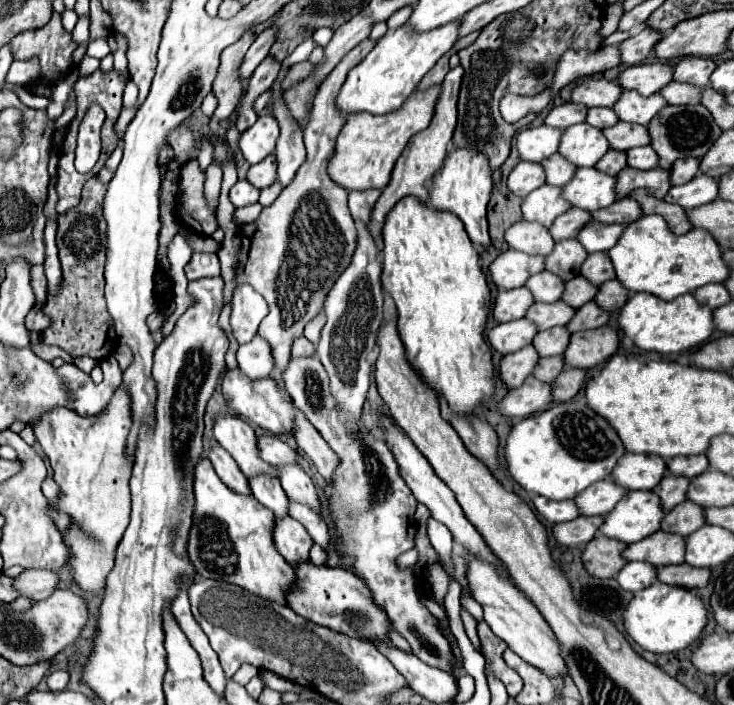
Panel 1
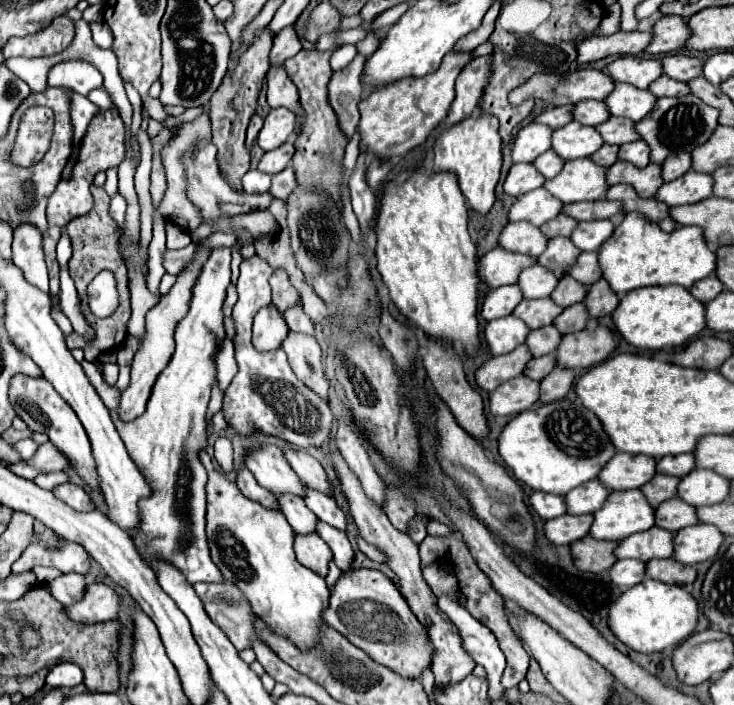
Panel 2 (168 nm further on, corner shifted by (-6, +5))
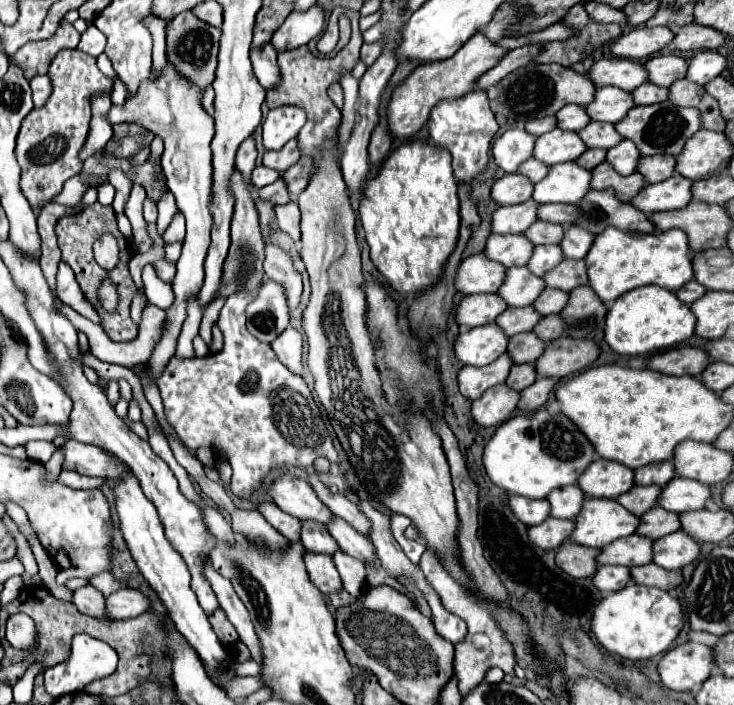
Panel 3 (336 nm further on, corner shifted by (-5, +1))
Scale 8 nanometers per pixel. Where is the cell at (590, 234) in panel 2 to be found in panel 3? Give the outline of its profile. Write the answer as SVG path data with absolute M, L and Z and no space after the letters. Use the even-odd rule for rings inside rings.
M567 229L563 241L559 243L565 259L583 259L591 249L593 235L585 229Z

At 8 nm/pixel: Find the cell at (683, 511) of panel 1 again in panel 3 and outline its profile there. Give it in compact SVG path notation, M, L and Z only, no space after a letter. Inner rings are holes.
M653 507L645 515L641 515L641 521L639 521L639 527L635 533L649 537L649 539L659 539L659 537L675 533L679 529L681 529L681 523L679 523L677 513L665 511L663 507Z

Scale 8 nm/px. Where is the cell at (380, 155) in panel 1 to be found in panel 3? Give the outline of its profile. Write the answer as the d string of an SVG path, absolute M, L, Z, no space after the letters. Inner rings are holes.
M479 33L479 35L471 37L459 49L459 53L455 53L453 57L419 65L399 87L393 89L393 95L391 95L389 107L387 107L391 135L411 139L425 125L425 121L429 119L429 111L439 103L439 99L455 99L455 97L461 97L469 91L473 91L477 79L485 71L495 67L495 63L499 63L499 59L507 51L509 49L497 45L495 41L491 41Z

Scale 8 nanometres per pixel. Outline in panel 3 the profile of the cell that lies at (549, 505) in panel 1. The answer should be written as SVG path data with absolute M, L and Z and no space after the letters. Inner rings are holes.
M511 495L509 509L525 525L539 525L549 517L549 503L545 499L525 499Z

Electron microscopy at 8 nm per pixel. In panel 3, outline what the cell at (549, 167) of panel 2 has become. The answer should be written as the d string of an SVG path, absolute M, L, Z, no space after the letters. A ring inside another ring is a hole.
M531 157L531 159L527 159L525 163L521 163L517 171L519 171L521 175L525 175L527 179L531 179L531 183L537 183L539 179L543 179L543 177L547 175L549 169L547 169L543 163L539 163L537 159Z

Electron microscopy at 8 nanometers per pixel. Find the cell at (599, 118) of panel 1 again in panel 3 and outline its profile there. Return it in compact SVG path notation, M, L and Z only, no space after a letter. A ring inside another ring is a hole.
M565 105L563 109L557 111L555 119L557 119L557 127L567 131L579 131L589 123L589 115L581 105Z

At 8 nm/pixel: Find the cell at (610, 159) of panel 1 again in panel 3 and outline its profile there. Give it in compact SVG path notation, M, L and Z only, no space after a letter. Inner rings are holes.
M587 149L583 155L579 155L579 159L575 163L583 169L593 169L595 165L599 165L603 161L605 161L605 149Z

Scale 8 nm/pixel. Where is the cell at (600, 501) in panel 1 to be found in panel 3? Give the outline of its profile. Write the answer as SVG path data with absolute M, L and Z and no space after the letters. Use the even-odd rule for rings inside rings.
M577 485L571 487L559 487L547 495L549 505L551 505L551 517L557 519L575 519L577 513L581 511L583 505L583 491Z

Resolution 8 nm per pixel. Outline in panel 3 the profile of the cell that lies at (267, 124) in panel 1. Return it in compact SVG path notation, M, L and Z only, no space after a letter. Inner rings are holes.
M277 107L271 109L263 123L263 145L265 149L279 149L289 139L297 137L307 117L301 107Z

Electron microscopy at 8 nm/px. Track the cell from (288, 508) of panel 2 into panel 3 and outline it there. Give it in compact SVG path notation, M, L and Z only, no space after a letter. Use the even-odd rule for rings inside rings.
M305 521L303 529L301 529L301 543L307 551L311 553L323 553L323 555L335 555L335 551L339 551L339 545L335 543L335 539L331 539L329 531L315 523L315 521Z

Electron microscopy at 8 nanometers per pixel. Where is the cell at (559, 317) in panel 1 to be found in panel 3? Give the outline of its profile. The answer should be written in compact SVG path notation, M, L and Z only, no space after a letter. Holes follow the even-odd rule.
M507 307L507 311L503 311L499 319L495 319L495 325L501 327L503 333L507 333L507 337L513 337L517 333L531 331L539 323L539 319L541 317L533 307L523 307L523 309Z

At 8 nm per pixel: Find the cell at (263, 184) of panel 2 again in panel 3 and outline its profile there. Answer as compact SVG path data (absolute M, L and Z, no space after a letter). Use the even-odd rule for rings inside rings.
M255 167L253 169L253 183L257 189L273 183L277 177L279 177L279 173L275 169L269 169L269 167Z

